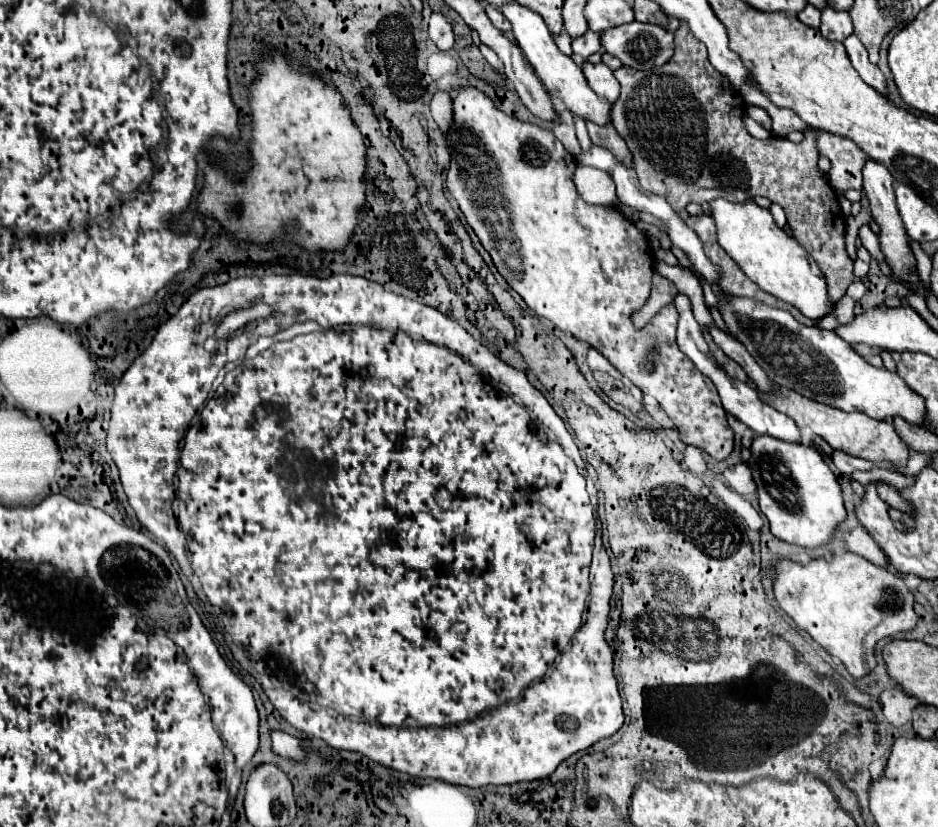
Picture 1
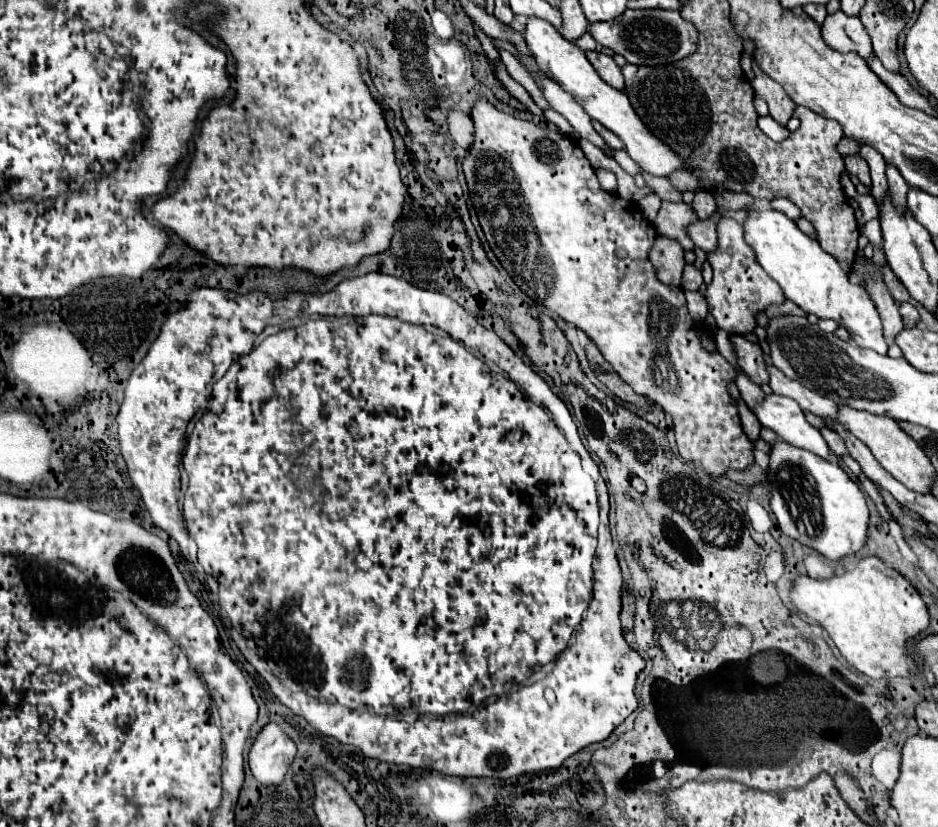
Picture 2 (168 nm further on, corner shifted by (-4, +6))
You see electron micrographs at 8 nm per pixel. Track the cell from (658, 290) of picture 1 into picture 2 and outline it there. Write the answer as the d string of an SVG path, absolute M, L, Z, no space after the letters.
M656 235L656 245L650 247L650 261L658 271L658 279L662 279L662 283L670 283L670 285L680 285L682 279L682 271L684 271L684 249L682 245L678 245L678 241Z

